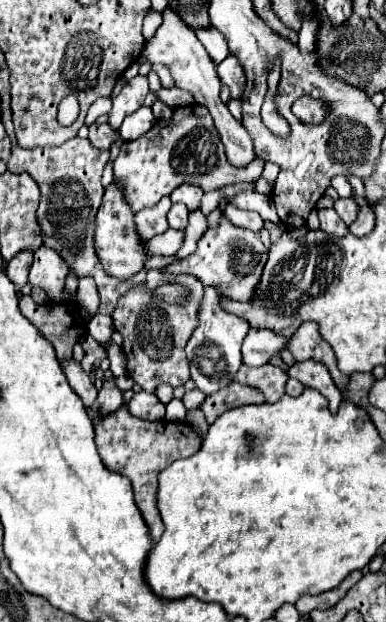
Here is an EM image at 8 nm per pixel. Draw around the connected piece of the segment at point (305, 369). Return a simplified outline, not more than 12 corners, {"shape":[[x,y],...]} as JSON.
{"shape":[[317,361],[295,363],[289,375],[317,389],[337,413],[343,395],[327,367]]}

